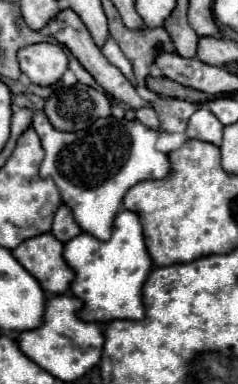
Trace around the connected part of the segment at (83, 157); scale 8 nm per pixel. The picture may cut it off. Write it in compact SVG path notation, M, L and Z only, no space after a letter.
M43 112L35 114L33 128L41 138L45 158L41 162L41 178L53 178L61 198L71 206L77 224L83 232L109 240L117 212L123 206L125 192L143 180L165 178L171 170L169 156L155 148L161 130L153 130L139 120L117 120L115 116L103 118L101 132L59 132L55 130Z

